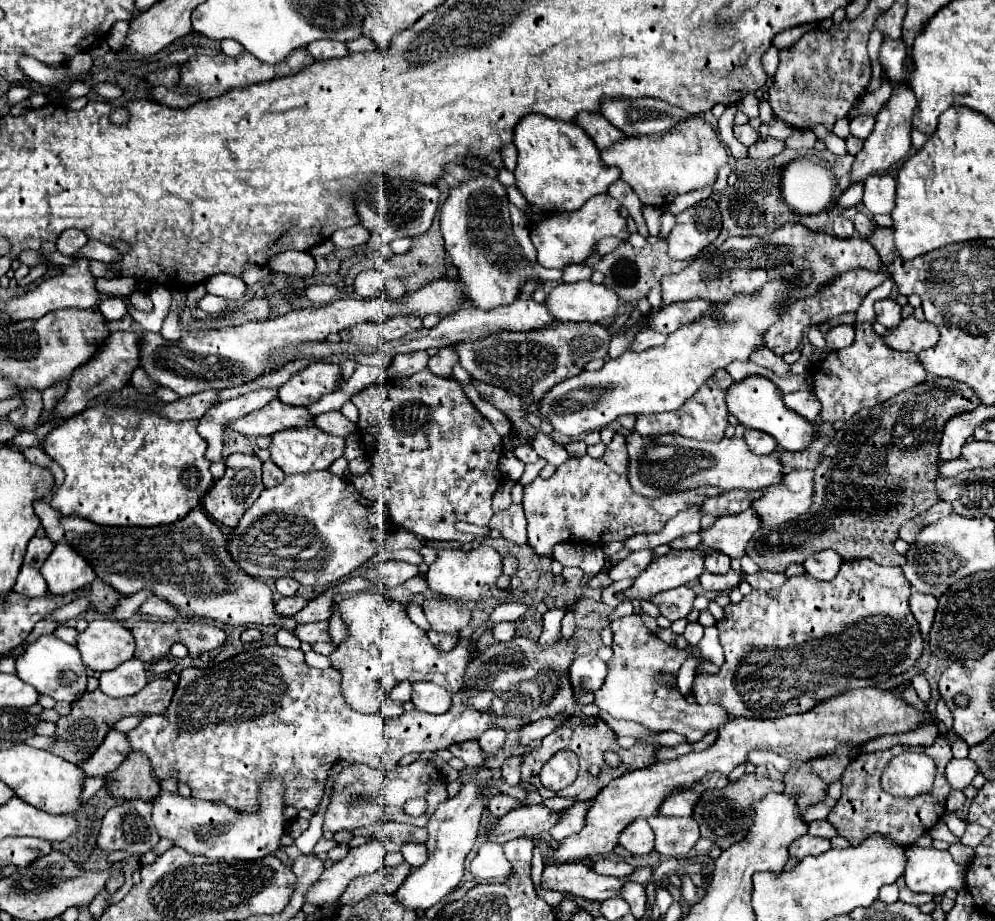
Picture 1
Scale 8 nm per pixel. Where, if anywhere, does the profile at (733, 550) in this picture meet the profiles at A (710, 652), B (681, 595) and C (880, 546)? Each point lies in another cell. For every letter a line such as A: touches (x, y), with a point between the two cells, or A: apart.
A: apart
B: apart
C: touches (750, 539)

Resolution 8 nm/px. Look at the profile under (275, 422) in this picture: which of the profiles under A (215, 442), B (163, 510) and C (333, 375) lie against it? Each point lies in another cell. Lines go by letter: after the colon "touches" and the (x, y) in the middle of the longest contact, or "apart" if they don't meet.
A: touches (251, 411)
B: apart
C: touches (289, 403)

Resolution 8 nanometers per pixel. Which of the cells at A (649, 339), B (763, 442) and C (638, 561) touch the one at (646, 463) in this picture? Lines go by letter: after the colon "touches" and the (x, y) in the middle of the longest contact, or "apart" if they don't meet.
A: apart
B: touches (753, 451)
C: apart

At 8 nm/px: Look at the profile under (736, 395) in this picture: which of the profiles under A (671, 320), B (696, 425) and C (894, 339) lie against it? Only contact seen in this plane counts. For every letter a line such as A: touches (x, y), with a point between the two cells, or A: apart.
A: apart
B: touches (726, 396)
C: apart

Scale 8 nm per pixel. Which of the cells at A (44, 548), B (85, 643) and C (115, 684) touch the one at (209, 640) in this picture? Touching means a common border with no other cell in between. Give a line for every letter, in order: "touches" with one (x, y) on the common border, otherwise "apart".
A: apart
B: touches (134, 642)
C: touches (141, 660)

